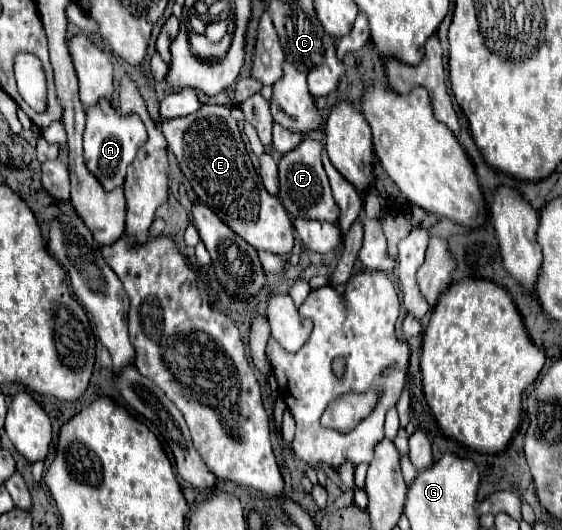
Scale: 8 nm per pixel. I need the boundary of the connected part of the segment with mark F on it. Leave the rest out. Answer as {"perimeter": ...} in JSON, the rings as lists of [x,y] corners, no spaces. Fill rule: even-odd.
{"perimeter":[[[304,139],[296,149],[286,153],[280,163],[278,163],[278,173],[280,173],[280,191],[278,199],[282,201],[284,209],[288,215],[294,217],[306,217],[306,219],[316,219],[316,221],[328,221],[336,223],[336,217],[340,217],[336,209],[336,201],[332,197],[332,189],[326,177],[326,171],[322,167],[322,143],[316,139]]]}

